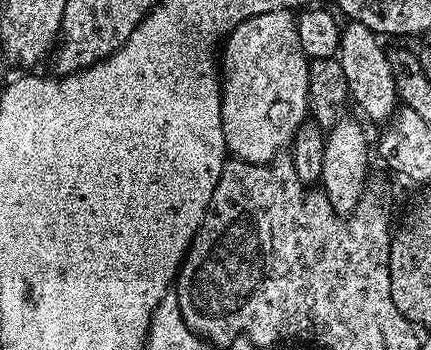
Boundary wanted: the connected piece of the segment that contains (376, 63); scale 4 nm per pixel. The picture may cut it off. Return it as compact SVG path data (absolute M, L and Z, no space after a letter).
M347 21L339 31L336 58L344 70L351 101L355 101L370 119L384 122L394 114L398 99L389 55L380 43L377 33L370 31L363 23Z

